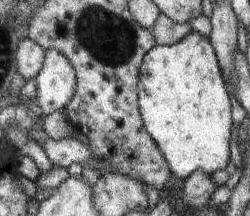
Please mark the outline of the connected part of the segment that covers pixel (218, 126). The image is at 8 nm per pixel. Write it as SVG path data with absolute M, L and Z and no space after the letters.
M193 30L174 45L156 45L144 56L139 73L139 111L146 131L158 145L174 179L185 180L198 169L210 176L218 169L226 169L230 163L232 106L224 78L221 76L218 58L209 38Z

